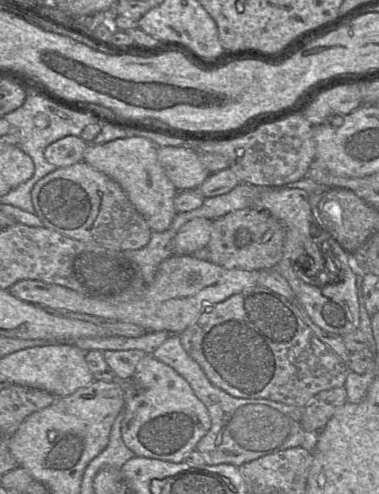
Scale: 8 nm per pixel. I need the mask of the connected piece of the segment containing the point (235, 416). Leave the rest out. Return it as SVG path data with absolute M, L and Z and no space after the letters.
M171 334L152 356L180 374L208 410L211 427L196 445L206 465L227 463L238 467L292 447L309 446L312 450L312 437L315 433L308 433L301 424L303 408L270 399L230 395L210 382L200 365L185 351L178 334Z

